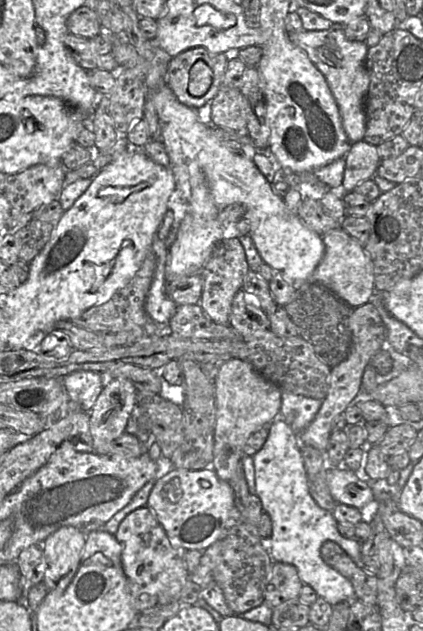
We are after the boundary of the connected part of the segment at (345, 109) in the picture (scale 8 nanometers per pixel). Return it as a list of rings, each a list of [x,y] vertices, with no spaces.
[[[322,30],[288,33],[289,39],[305,51],[309,59],[324,75],[338,105],[342,125],[350,143],[364,139],[366,115],[364,103],[369,87],[369,74],[365,61],[369,47],[364,41],[348,40],[343,30]]]

